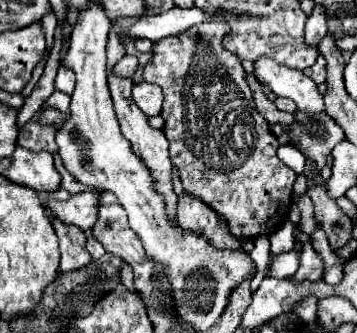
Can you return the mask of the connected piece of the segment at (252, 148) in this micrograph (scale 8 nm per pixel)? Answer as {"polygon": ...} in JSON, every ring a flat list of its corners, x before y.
{"polygon":[[203,23,187,29,179,37,167,37,155,43,153,57,143,67,143,77,147,83,157,83,163,89,163,133,169,141,171,161,181,173,183,189,213,207,221,217,229,221,231,233,245,239,269,235,279,229,283,221,287,221,297,173,279,161,279,141,271,133,265,117,257,111,253,91,249,89,245,75,239,75,239,57,225,51,223,47,223,37,227,35,227,29,229,25,223,23]]}

